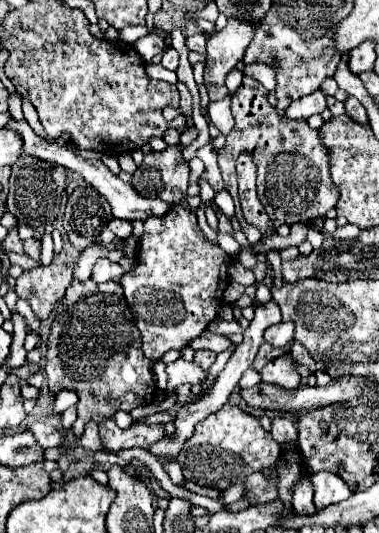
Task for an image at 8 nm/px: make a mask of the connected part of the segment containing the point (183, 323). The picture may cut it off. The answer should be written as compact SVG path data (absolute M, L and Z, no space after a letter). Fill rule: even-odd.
M177 205L171 215L145 219L137 265L119 283L123 283L125 299L141 331L147 359L157 361L171 349L183 349L193 337L205 331L217 317L217 307L227 287L225 271L229 265L231 259L225 251L203 237L193 211Z

